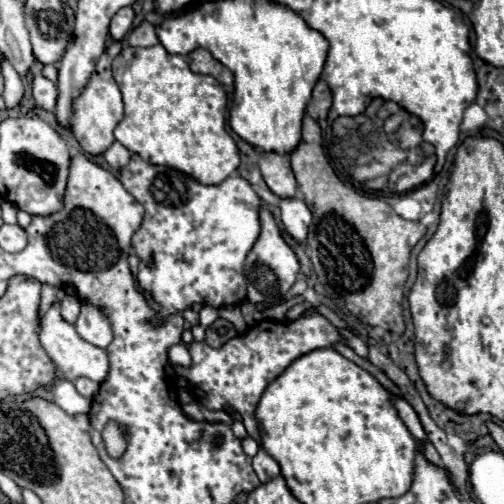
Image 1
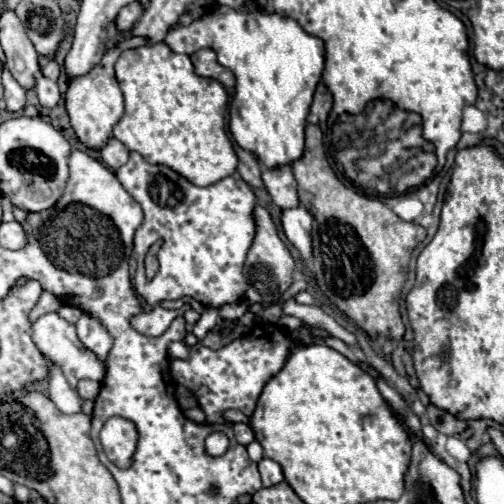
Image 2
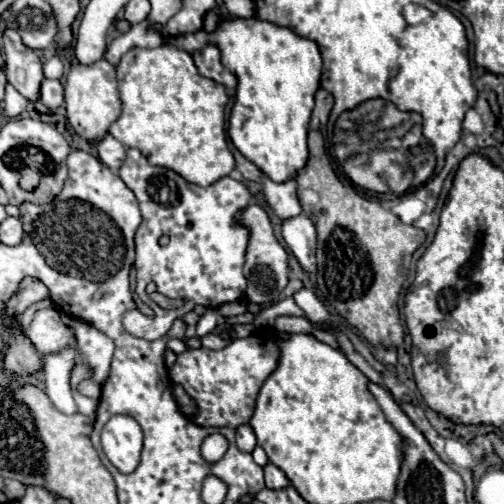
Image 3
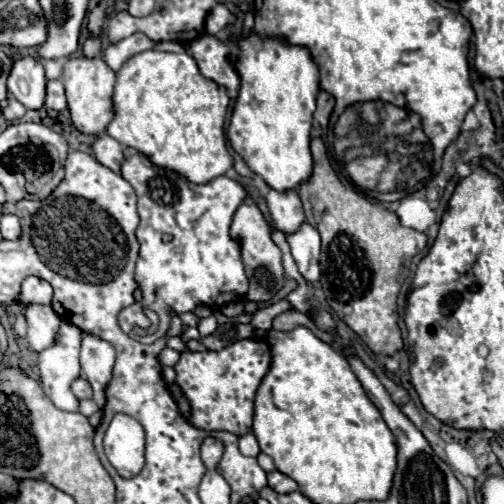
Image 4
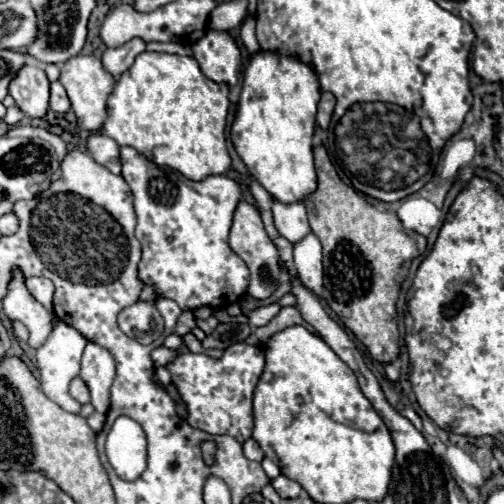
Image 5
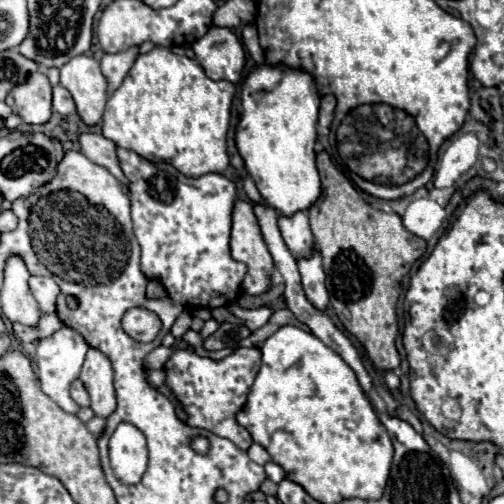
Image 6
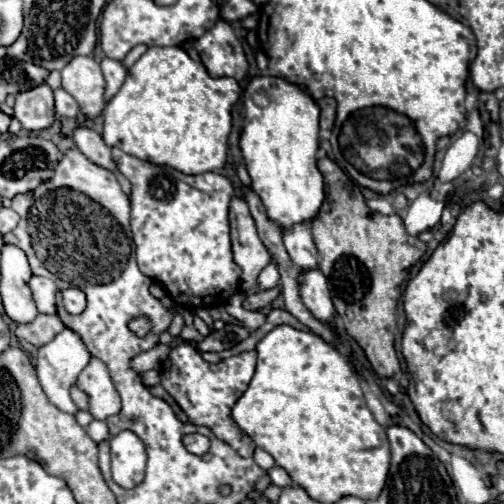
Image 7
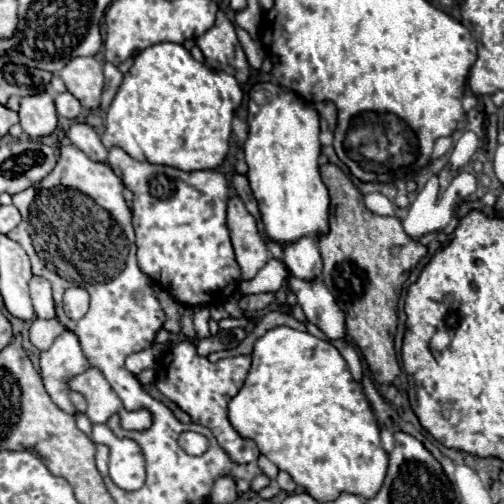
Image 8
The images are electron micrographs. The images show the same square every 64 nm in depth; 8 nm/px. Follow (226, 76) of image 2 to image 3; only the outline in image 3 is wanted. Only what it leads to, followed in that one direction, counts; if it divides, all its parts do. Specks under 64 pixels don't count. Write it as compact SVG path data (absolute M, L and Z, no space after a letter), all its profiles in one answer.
M206 44L204 48L196 50L192 58L196 60L196 68L202 76L208 76L210 80L224 84L228 90L234 90L238 86L236 76L230 70L226 70L220 62L220 48L216 44Z

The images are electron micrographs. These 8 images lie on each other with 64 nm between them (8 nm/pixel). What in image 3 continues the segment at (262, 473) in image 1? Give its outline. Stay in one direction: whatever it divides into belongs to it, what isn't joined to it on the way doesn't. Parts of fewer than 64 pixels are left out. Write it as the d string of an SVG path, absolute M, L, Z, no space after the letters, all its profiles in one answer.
M268 464L268 466L264 468L264 476L266 476L266 486L268 486L268 488L282 490L282 488L292 486L290 480L286 478L286 474L284 474L280 468L276 468L274 464Z

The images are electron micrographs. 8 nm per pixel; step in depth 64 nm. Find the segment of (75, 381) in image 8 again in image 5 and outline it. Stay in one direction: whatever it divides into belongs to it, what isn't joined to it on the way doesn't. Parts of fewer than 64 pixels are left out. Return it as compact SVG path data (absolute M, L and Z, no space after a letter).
M88 342L82 356L80 378L90 388L92 406L100 414L106 414L110 408L110 386L114 382L114 374L116 372L114 372L112 354L106 348L94 342Z

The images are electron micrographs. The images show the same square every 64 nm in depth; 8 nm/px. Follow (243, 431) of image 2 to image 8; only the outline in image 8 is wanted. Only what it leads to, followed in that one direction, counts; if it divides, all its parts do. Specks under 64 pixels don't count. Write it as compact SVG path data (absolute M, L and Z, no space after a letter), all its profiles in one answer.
M260 456L258 458L258 466L260 466L260 470L262 470L262 474L266 474L272 482L276 480L276 476L278 476L278 468L266 458L266 456Z

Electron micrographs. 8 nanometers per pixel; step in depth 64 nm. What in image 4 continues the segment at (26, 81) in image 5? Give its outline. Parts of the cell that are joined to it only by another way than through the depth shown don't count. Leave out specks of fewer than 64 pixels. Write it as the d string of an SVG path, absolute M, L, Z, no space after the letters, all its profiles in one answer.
M14 58L8 90L28 110L40 110L46 100L44 68L36 58Z

